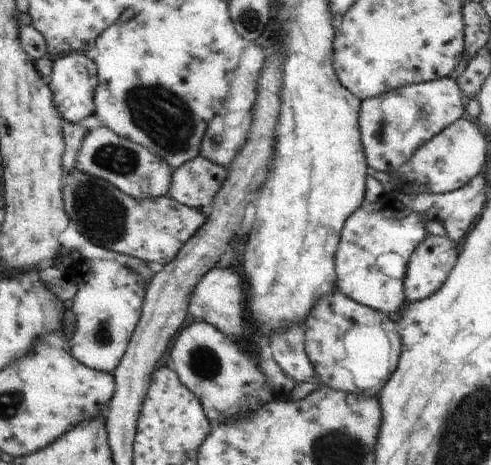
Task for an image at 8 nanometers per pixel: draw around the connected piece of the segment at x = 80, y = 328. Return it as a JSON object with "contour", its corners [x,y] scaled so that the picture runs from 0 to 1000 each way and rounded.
{"contour":[[[157,557],[151,576],[163,587],[165,604],[155,637],[149,637],[136,656],[151,671],[151,688],[155,688],[151,714],[143,731],[136,731],[143,742],[143,761],[179,791],[226,802],[244,783],[244,772],[253,766],[265,727],[273,718],[303,606],[289,602],[281,589],[273,589],[261,572],[228,557]]]}

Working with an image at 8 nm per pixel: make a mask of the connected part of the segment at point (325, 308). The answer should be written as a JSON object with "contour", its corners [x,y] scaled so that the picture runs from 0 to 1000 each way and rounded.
{"contour":[[[676,624],[676,632],[656,637],[644,662],[631,662],[615,701],[623,761],[658,830],[697,843],[729,843],[733,834],[721,830],[717,804],[705,787],[741,783],[741,791],[749,791],[749,804],[762,817],[762,830],[754,839],[745,834],[741,852],[762,852],[807,796],[807,778],[819,753],[807,692],[798,692],[788,675],[758,667],[699,630]]]}

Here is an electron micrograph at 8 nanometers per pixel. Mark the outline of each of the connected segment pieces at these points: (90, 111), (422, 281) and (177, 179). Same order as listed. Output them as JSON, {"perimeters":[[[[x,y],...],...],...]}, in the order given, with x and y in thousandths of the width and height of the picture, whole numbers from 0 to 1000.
{"perimeters":[[[[159,112],[110,123],[96,183],[106,196],[110,224],[126,256],[159,267],[161,260],[191,247],[191,196],[200,185],[200,159],[189,129]]],[[[870,503],[843,533],[827,568],[823,632],[833,647],[880,637],[912,598],[935,529],[910,508]]],[[[403,333],[352,366],[340,422],[407,452],[424,443],[452,404],[464,366]]]]}

